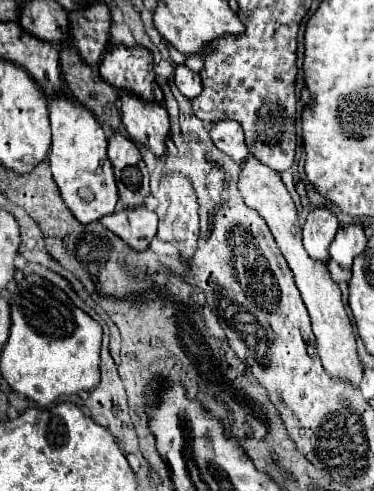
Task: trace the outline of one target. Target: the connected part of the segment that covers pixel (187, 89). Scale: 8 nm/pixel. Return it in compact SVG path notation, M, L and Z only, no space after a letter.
M174 65L174 83L180 89L180 93L186 95L188 99L200 95L200 91L202 91L200 73L190 71L186 65Z

